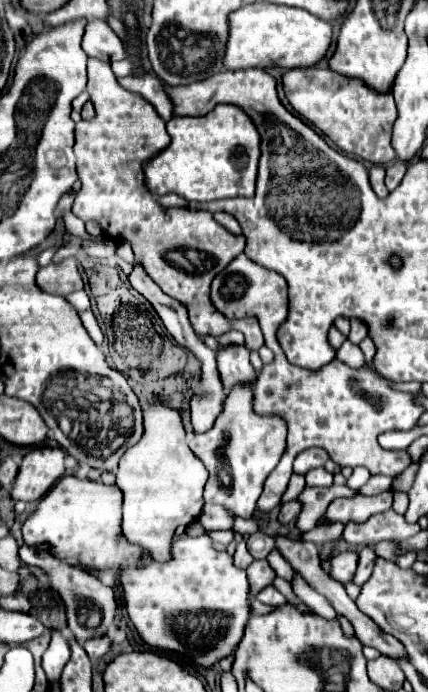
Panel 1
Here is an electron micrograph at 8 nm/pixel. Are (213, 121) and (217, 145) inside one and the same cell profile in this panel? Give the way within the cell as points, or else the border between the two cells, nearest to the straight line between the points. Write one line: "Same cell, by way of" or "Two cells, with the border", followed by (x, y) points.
Same cell, by way of (222, 146)

